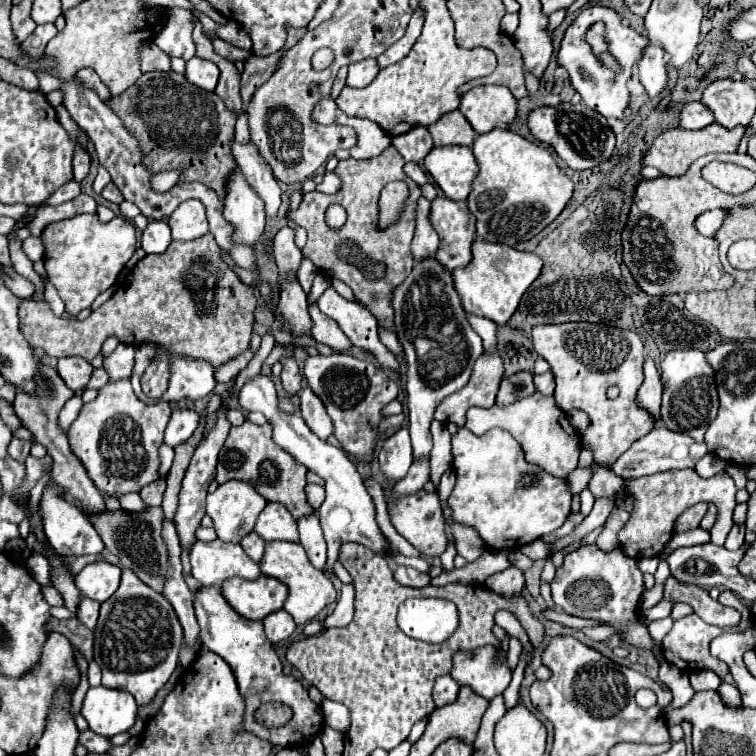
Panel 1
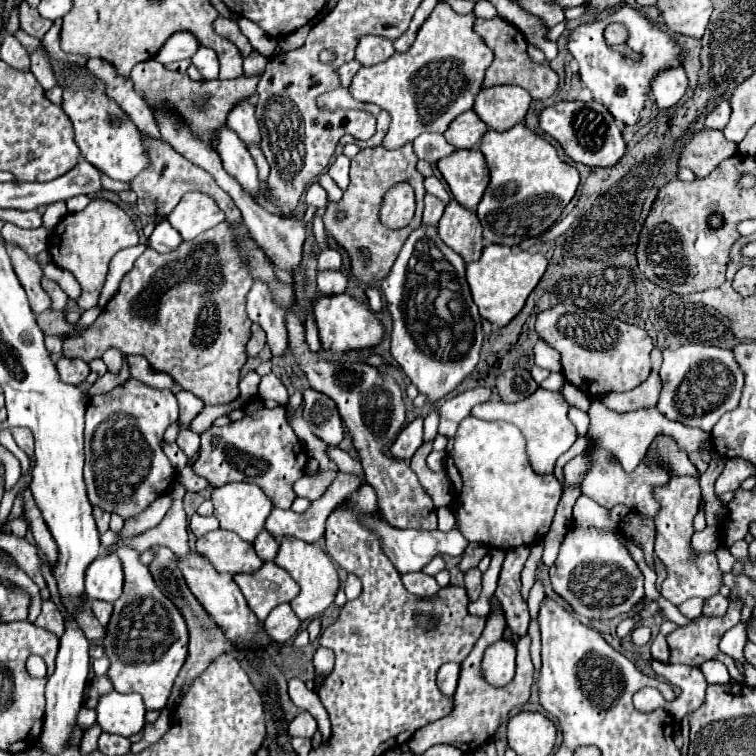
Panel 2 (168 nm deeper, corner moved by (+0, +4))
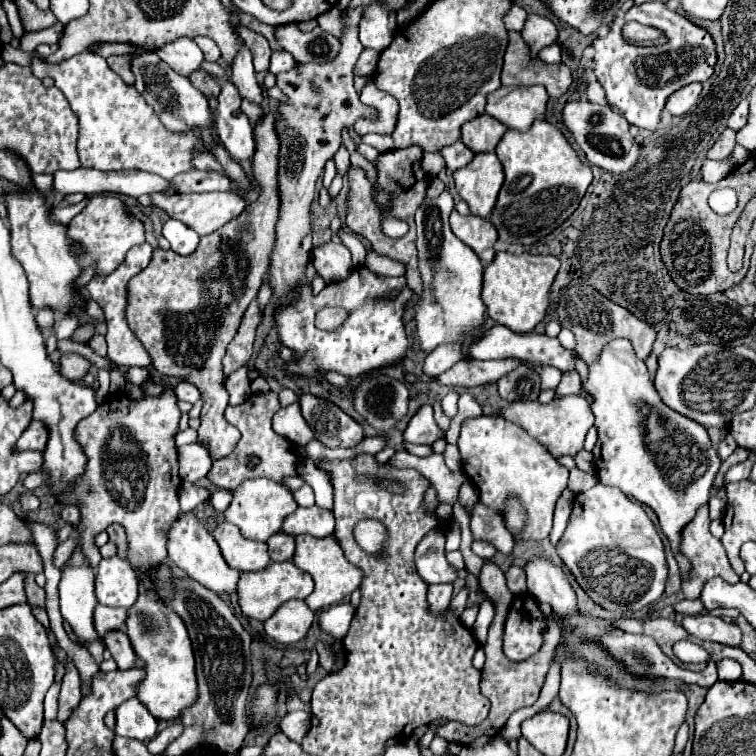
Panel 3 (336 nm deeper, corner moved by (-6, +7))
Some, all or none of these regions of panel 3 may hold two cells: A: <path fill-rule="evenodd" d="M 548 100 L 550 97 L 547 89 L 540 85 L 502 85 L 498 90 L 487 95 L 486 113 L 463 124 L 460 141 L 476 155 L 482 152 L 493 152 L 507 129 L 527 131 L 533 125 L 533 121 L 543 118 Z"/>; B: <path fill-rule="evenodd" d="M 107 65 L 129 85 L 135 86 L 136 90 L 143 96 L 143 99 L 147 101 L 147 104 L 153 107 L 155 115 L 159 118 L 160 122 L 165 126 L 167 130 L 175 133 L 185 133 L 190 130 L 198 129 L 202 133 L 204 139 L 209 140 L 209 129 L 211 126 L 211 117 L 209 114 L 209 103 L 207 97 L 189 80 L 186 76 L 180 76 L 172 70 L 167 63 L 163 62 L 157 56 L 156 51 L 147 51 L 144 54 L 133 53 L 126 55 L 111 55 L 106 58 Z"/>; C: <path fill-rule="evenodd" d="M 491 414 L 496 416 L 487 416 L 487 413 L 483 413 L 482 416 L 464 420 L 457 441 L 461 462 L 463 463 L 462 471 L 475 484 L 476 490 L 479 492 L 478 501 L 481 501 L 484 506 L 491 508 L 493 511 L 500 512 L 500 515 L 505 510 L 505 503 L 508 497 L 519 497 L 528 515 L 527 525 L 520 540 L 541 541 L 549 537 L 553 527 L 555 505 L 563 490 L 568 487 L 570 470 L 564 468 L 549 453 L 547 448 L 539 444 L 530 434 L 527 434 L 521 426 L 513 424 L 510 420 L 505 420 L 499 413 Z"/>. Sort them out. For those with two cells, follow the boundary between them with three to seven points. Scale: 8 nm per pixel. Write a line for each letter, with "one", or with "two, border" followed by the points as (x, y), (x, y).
A: two, border (486, 113), (501, 121), (508, 128)
B: two, border (131, 56), (129, 58), (130, 69), (134, 78), (133, 84)
C: one

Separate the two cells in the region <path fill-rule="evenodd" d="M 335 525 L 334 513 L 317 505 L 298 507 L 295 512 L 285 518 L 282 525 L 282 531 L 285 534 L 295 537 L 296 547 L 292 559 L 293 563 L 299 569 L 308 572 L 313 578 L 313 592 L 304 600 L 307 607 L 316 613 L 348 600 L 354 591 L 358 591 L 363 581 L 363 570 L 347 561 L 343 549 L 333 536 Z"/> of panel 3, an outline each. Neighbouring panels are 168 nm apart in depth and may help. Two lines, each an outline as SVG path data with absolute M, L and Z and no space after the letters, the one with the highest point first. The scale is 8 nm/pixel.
M317 505L298 507L295 512L285 518L282 531L296 537L310 535L315 538L326 538L334 535L336 521L334 513Z
M305 534L296 536L295 542L296 547L292 561L299 569L308 572L314 581L313 592L307 598L304 598L307 607L312 612L317 613L322 609L334 606L334 604L346 601L354 591L358 591L363 581L363 570L347 561L343 549L339 546L334 536L315 538Z

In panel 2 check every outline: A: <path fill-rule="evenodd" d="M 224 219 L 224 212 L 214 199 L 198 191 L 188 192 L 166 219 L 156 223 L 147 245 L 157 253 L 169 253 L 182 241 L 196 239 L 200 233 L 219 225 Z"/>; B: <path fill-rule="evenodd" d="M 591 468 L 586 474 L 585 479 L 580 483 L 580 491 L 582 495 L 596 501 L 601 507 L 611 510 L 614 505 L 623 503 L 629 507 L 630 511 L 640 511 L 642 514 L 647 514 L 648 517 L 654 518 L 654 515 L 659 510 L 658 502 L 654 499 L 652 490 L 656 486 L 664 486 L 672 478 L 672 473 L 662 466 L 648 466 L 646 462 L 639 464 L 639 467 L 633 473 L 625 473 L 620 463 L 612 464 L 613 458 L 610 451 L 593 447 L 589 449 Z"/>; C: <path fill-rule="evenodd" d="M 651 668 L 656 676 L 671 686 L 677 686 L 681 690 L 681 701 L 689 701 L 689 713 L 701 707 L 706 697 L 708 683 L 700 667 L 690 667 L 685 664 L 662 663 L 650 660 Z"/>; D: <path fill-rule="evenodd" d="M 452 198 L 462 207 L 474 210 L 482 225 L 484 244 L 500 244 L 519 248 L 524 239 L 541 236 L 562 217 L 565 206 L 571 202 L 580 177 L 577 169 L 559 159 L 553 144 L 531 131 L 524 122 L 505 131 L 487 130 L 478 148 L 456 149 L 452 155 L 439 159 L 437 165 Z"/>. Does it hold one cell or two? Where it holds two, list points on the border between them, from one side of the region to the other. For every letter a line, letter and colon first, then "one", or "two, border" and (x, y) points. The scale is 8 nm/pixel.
A: two, border (165, 219), (174, 229), (183, 240)
B: one
C: one
D: two, border (478, 147), (486, 162), (489, 180), (475, 210)

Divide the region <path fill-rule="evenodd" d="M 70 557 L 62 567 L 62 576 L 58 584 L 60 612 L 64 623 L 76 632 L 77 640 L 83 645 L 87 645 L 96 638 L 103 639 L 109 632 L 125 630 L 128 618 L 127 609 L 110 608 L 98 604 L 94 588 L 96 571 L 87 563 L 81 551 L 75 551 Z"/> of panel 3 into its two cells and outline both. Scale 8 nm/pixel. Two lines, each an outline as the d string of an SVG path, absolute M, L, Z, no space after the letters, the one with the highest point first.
M75 551L70 557L62 567L62 576L60 576L58 584L60 612L64 623L76 632L77 640L81 644L87 645L90 641L98 638L93 621L95 606L98 604L94 588L96 571L87 563L86 557L81 551Z
M97 604L93 613L93 621L98 638L103 639L107 633L125 630L128 611L125 608L110 608Z

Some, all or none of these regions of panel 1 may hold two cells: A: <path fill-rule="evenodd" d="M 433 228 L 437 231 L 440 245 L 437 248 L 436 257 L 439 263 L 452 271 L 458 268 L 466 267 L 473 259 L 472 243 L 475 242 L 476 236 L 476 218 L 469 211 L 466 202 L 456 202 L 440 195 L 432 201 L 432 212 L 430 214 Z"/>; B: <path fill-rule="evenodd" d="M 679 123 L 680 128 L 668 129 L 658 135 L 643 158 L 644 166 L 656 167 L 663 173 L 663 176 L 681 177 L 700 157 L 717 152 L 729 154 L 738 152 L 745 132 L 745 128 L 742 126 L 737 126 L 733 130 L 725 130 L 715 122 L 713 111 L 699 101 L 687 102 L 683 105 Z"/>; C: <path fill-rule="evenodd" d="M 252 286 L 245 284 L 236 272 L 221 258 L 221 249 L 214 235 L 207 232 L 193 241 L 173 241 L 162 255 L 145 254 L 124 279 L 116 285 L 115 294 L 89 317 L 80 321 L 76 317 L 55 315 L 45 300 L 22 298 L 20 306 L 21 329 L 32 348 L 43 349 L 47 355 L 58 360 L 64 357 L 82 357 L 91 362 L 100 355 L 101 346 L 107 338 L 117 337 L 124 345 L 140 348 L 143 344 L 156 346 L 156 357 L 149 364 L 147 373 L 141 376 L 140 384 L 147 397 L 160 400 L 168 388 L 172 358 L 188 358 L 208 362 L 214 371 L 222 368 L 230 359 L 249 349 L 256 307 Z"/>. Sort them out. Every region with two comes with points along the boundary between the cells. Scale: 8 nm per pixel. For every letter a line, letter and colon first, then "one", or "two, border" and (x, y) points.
A: one
B: two, border (715, 122), (698, 129), (680, 128)
C: one

